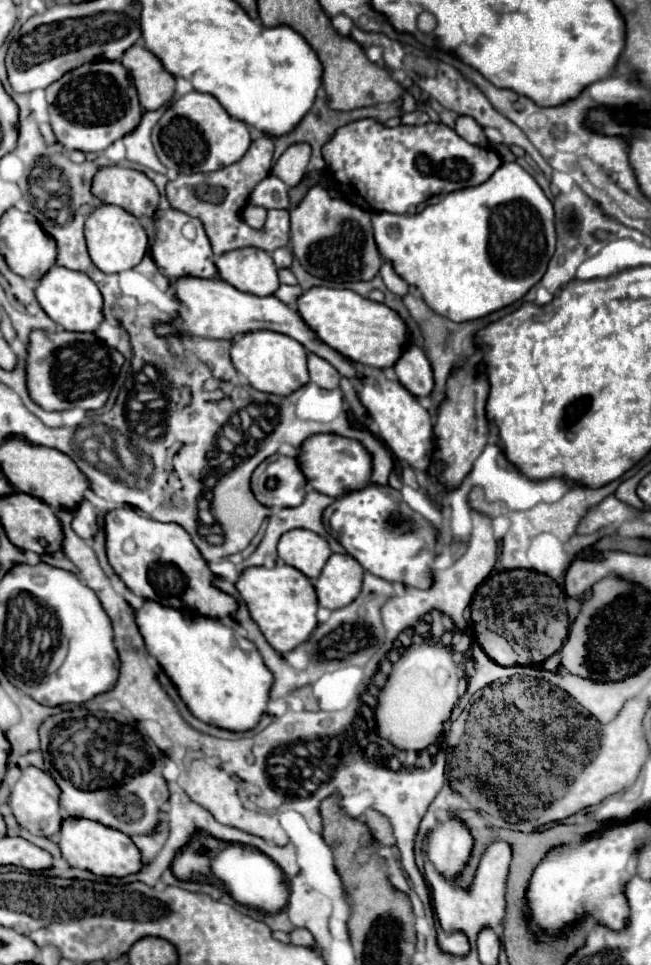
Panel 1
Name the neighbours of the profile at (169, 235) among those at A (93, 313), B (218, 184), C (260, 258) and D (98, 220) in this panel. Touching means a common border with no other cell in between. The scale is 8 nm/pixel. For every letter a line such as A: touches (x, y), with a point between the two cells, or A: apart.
A: apart
B: touches (200, 221)
C: touches (216, 266)
D: touches (147, 236)

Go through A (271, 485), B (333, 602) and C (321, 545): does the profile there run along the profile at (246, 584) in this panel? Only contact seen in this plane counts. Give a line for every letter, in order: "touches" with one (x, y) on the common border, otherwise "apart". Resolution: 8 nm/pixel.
A: apart
B: touches (316, 593)
C: touches (297, 569)

